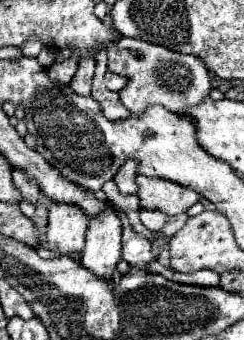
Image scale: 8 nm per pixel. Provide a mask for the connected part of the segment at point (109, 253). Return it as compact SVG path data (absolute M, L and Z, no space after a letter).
M110 205L106 207L106 215L102 219L90 219L86 233L86 247L82 251L82 265L96 273L98 277L112 277L112 271L118 263L120 255L120 237L122 223Z

